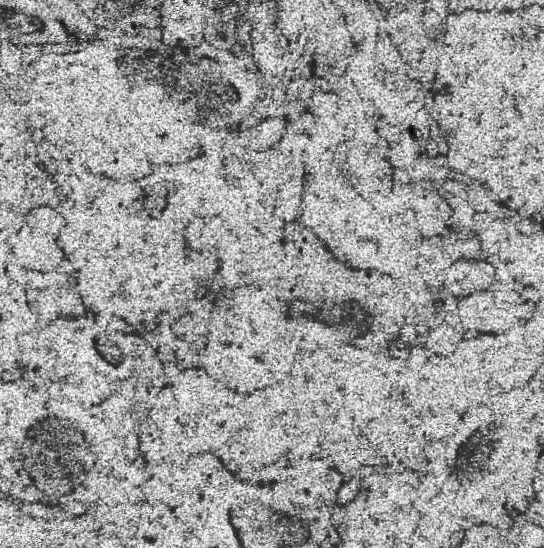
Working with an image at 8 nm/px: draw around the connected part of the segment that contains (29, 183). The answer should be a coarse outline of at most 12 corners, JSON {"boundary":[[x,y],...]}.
{"boundary":[[24,157],[24,189],[20,213],[34,205],[58,207],[56,185],[40,161]]}

